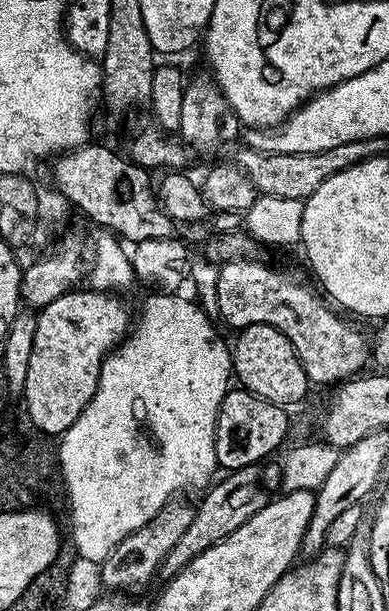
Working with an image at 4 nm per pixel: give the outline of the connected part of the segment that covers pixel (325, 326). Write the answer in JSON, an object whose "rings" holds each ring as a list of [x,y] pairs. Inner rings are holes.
{"rings":[[[254,259],[230,260],[217,269],[214,300],[218,303],[223,322],[231,324],[234,330],[257,324],[267,324],[280,330],[280,334],[292,342],[300,358],[300,366],[304,366],[304,374],[311,385],[332,386],[359,375],[372,354],[371,345],[366,345],[365,334],[353,328],[345,320],[347,317],[335,311],[321,295],[313,296],[304,285],[289,280],[280,269],[269,268]]]}

